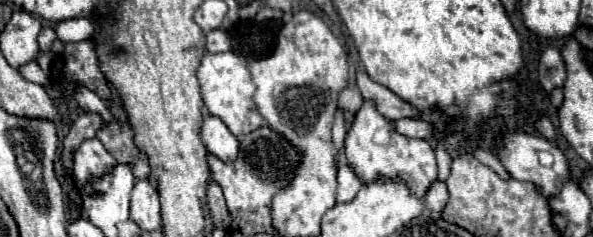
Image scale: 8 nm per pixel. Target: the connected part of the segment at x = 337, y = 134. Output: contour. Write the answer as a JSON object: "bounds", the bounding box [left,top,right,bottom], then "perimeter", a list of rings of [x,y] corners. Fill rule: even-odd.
{"bounds":[332,108,346,162],"perimeter":[[[338,108],[336,110],[336,118],[334,118],[334,130],[332,130],[332,140],[334,140],[334,146],[338,150],[338,162],[342,160],[342,150],[344,150],[344,136],[346,136],[346,128],[344,128],[344,108]]]}

